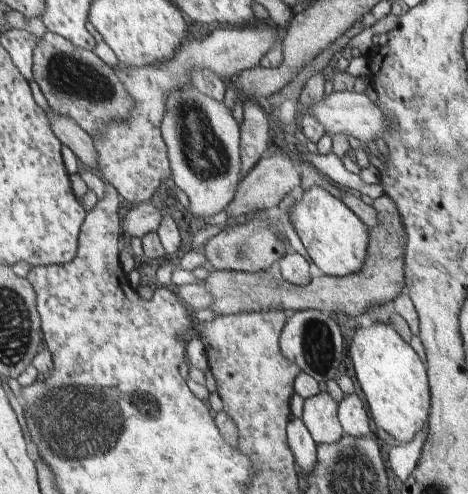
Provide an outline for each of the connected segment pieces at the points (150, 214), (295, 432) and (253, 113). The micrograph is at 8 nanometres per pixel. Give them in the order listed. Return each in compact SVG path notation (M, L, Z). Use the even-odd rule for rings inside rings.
M152 201L148 203L140 203L136 208L131 208L123 218L122 230L123 234L129 236L143 238L152 231L158 231L161 222L163 222L163 210Z
M291 414L288 422L288 438L299 466L307 474L312 473L315 465L318 465L318 444L299 416Z
M242 99L244 121L241 142L241 180L258 165L269 152L270 119L256 101Z

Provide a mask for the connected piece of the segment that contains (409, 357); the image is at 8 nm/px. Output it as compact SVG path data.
M374 321L367 328L356 328L348 350L376 425L397 442L411 441L426 426L430 394L425 368L415 350L405 344L402 336L389 323Z

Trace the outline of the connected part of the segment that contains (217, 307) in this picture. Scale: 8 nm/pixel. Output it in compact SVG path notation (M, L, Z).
M379 198L379 210L383 210L383 224L369 227L369 248L363 270L349 276L323 275L307 286L293 286L278 273L277 269L262 272L218 270L208 274L205 288L213 294L209 310L216 317L236 314L247 310L301 311L316 309L322 312L343 312L352 317L369 312L373 306L383 306L393 301L404 290L403 248L405 233L395 203L391 198Z

